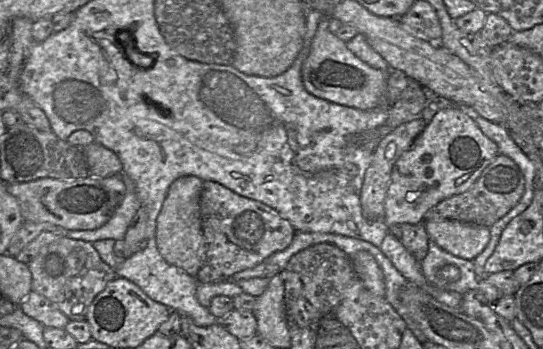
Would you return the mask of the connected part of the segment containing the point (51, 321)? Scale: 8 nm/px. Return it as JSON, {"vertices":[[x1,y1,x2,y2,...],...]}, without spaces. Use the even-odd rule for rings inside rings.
{"vertices":[[33,290,19,307,27,316,40,322,45,328,65,328,70,321,55,303]]}

